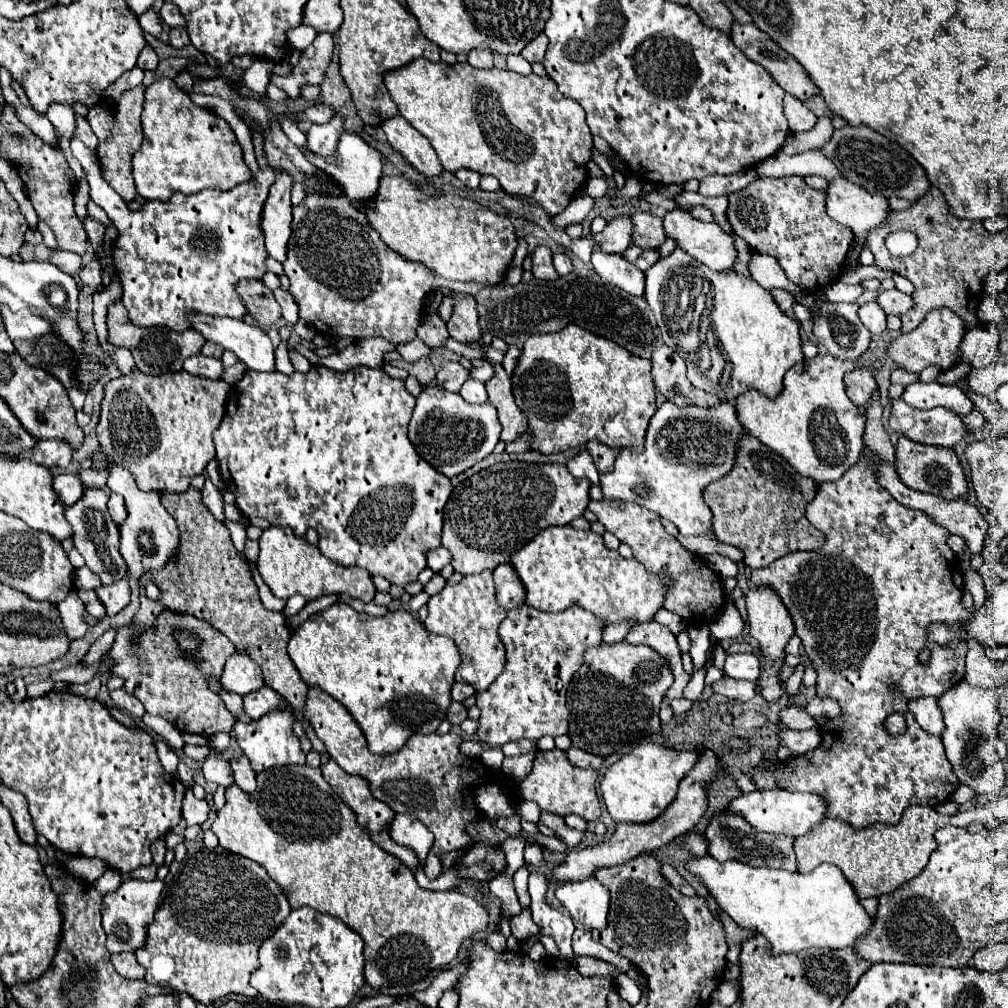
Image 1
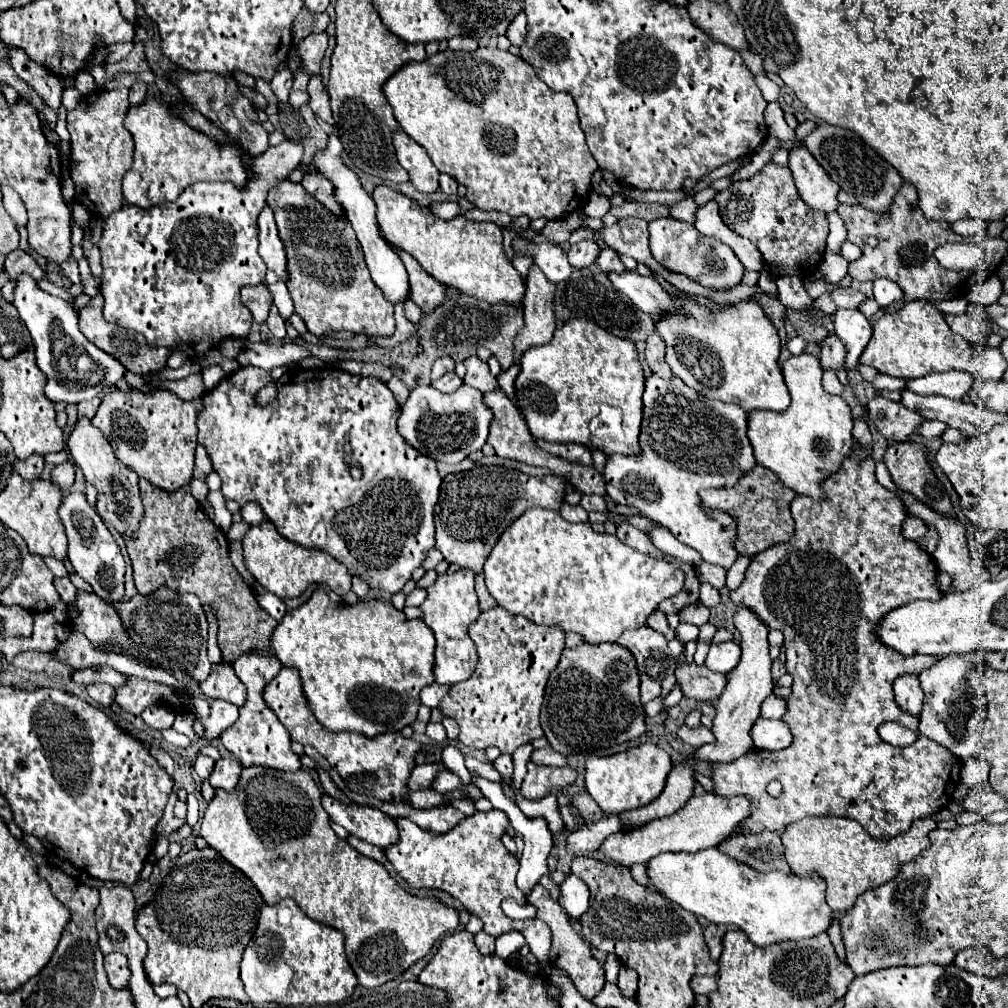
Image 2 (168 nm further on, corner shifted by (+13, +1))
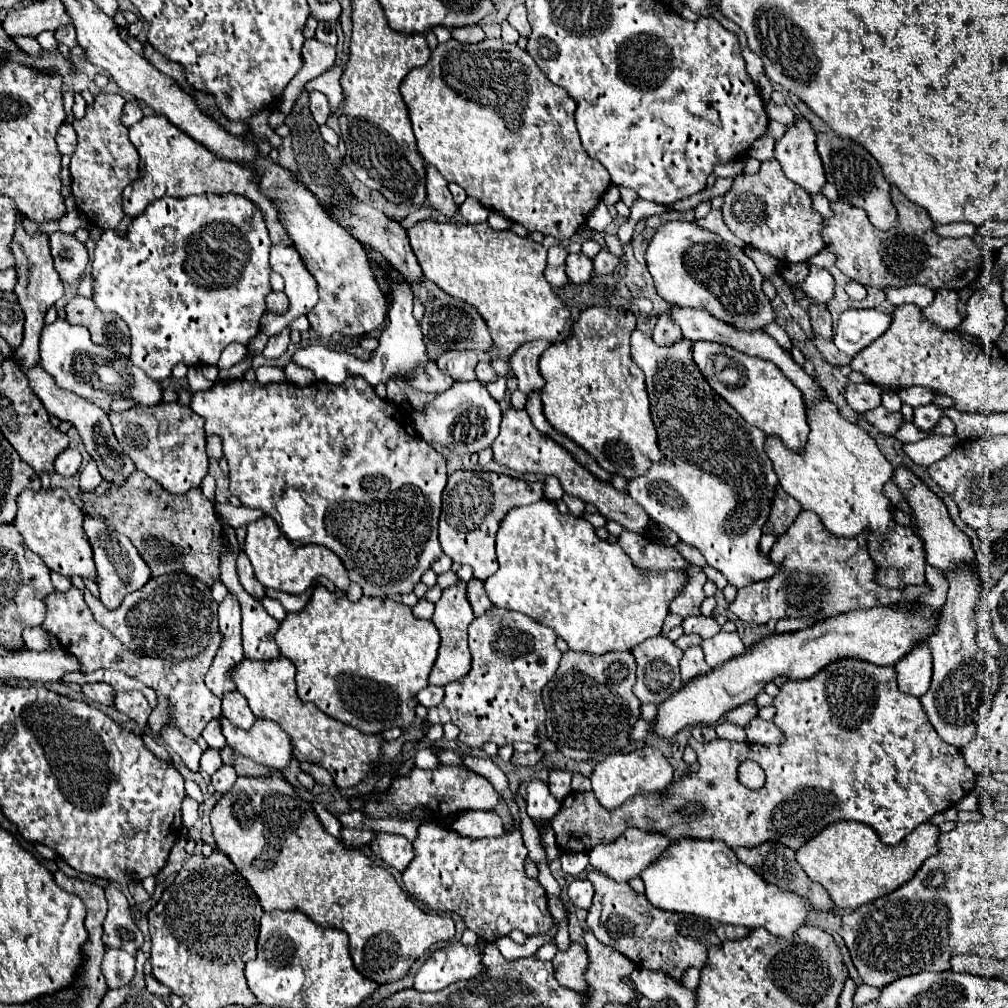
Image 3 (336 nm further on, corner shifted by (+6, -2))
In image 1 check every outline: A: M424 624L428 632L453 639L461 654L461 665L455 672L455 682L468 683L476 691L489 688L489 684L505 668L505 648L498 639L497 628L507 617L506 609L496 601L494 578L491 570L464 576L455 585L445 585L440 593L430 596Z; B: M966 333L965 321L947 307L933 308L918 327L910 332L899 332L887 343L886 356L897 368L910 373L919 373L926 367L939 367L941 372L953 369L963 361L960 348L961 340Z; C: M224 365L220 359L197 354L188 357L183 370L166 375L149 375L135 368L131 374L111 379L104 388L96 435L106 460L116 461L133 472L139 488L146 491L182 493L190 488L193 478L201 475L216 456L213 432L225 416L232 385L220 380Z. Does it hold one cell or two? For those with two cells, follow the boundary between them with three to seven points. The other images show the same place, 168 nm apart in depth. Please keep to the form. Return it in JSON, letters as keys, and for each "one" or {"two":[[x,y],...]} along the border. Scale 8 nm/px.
{"A":"one","B":"one","C":{"two":[[183,370],[193,375],[219,380]]}}

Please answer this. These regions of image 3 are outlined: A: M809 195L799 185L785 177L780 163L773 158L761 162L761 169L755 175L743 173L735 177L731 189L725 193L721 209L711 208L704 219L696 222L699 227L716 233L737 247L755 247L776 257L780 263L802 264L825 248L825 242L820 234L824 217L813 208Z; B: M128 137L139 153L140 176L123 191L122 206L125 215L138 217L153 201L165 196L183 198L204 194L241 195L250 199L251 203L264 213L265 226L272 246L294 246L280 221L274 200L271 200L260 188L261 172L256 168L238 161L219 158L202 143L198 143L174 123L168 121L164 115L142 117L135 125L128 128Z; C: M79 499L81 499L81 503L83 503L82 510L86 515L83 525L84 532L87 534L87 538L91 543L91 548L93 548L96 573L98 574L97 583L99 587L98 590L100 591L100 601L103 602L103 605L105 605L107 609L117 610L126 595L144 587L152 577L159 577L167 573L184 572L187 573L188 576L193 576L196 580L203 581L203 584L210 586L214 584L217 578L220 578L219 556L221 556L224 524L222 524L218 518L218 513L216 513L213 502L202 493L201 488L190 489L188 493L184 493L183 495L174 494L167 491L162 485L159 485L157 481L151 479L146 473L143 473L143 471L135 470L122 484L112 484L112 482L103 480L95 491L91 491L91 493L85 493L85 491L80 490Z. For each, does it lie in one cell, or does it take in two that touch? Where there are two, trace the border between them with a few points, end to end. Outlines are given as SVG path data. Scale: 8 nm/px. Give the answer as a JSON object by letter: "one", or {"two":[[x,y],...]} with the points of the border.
{"A":{"two":[[721,209],[724,224],[745,245]]},"B":"one","C":{"two":[[86,516],[98,518],[116,532],[124,534],[150,569],[152,576]]}}

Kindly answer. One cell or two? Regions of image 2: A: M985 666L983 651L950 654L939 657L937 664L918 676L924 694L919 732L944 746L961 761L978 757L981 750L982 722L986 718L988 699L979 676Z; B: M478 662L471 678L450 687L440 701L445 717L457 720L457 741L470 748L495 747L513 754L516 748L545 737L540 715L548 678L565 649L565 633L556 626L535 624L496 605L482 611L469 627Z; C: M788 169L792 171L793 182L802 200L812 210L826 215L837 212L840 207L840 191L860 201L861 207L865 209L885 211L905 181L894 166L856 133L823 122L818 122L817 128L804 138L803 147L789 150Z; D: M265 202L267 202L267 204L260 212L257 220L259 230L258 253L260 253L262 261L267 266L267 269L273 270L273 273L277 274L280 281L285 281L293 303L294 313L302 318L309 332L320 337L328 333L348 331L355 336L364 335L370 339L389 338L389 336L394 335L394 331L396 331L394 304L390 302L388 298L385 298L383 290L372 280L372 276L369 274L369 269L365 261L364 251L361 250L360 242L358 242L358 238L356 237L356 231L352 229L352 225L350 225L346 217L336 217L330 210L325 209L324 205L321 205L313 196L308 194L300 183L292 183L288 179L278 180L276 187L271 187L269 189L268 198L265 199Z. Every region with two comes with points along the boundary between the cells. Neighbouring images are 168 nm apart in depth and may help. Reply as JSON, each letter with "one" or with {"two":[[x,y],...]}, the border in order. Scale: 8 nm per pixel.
{"A":"one","B":"one","C":{"two":[[803,147],[807,149],[815,161],[841,190]]},"D":{"two":[[267,202],[271,207],[278,237],[285,251],[286,281]]}}

